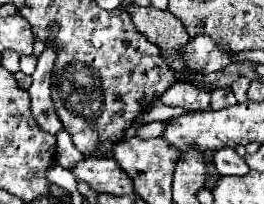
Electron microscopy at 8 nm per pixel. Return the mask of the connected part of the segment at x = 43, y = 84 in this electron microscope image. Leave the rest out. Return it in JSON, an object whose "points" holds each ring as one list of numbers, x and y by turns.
{"points":[[46,46,38,58,36,72,32,74,34,82,28,88,32,116,38,128,48,134,58,134,62,130,62,124,54,112,54,104,50,98,50,72,54,68,54,60,56,60,56,50,52,46]]}

